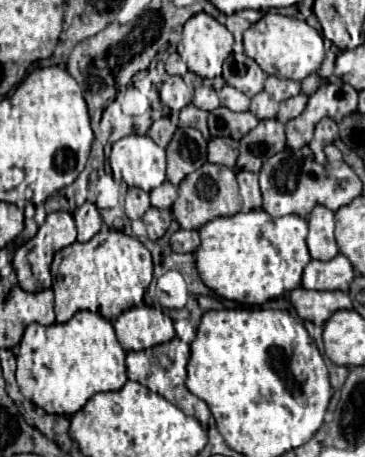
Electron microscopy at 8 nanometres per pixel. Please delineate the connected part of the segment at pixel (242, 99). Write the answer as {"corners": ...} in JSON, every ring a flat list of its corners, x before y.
{"corners":[[224,85,224,89,220,91,220,99,222,99,222,105,228,107,230,111,248,111,250,107,250,99,242,91,230,85]]}

